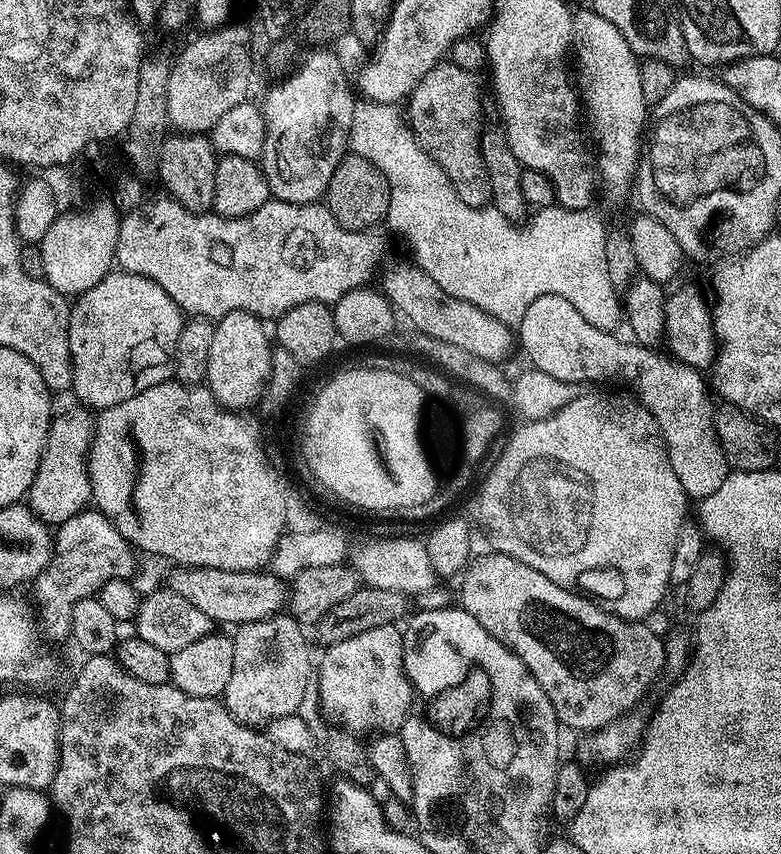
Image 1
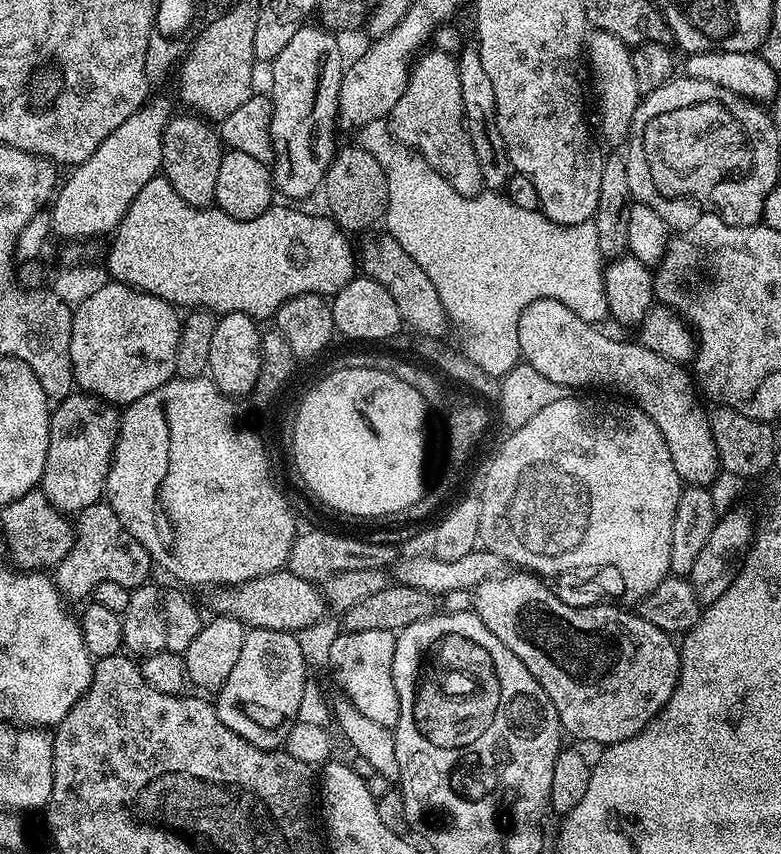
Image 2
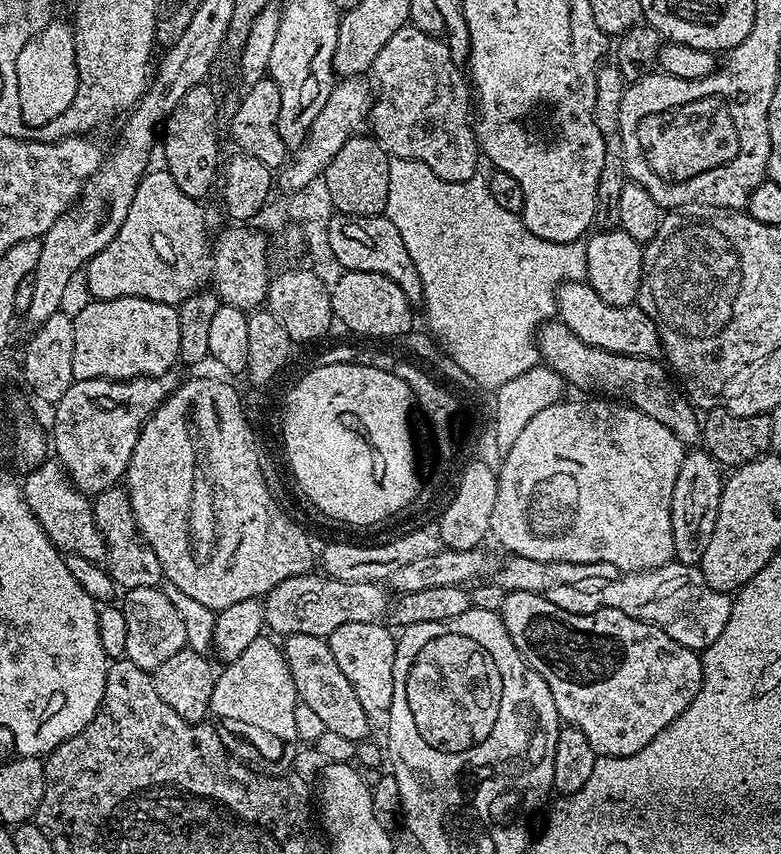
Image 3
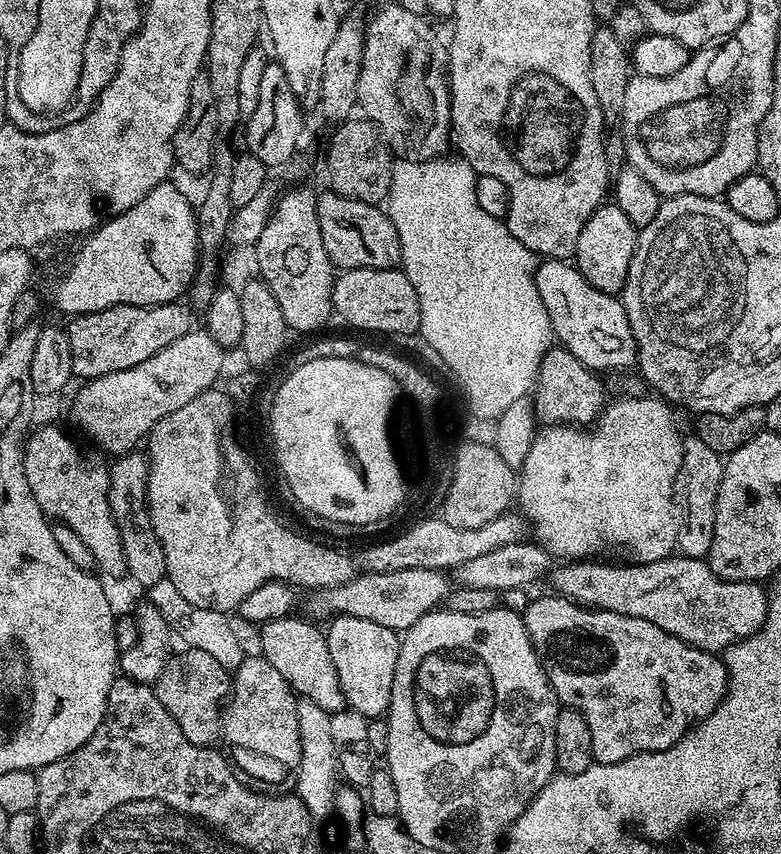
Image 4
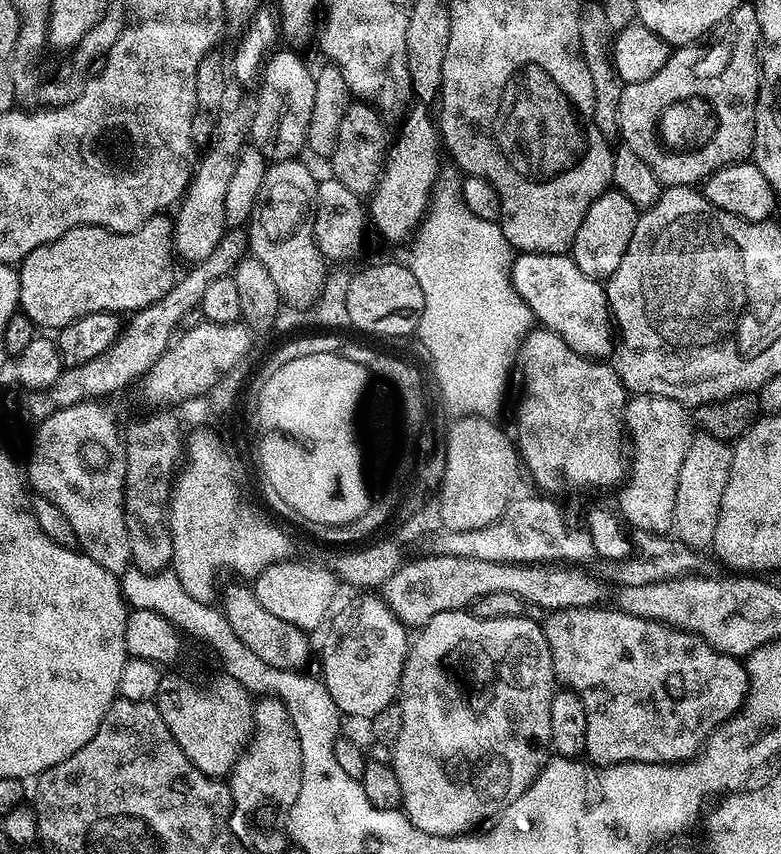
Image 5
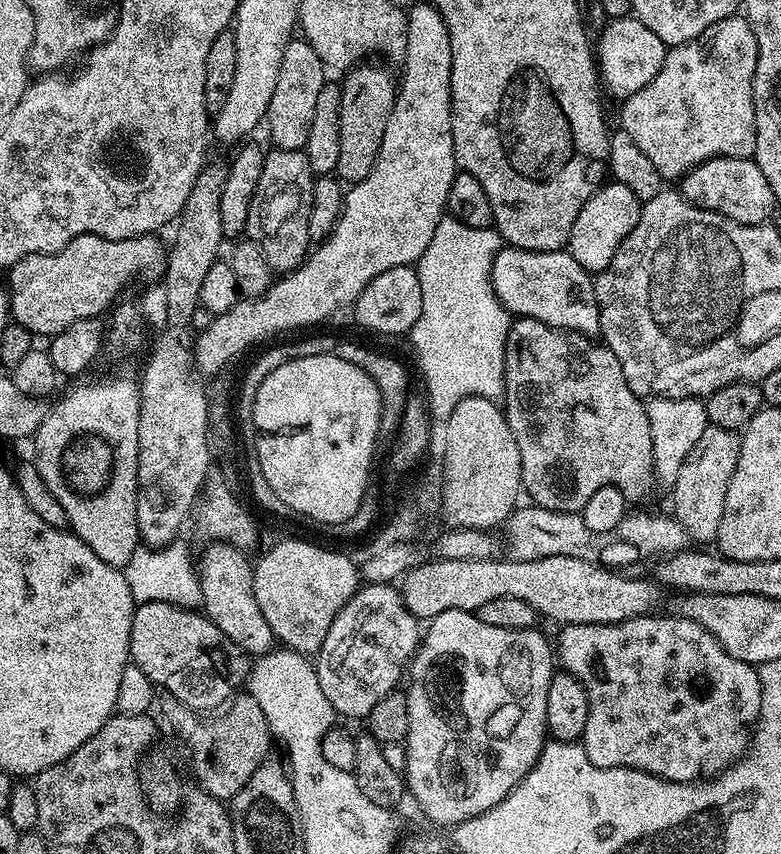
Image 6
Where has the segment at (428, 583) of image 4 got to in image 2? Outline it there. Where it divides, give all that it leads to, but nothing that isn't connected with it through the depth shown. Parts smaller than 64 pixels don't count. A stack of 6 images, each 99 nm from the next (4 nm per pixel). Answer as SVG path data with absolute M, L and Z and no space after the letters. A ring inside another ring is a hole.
M287 570L271 572L245 584L217 587L211 596L213 613L234 618L248 630L261 628L300 634L303 628L314 627L326 609L323 591L313 581L298 578Z

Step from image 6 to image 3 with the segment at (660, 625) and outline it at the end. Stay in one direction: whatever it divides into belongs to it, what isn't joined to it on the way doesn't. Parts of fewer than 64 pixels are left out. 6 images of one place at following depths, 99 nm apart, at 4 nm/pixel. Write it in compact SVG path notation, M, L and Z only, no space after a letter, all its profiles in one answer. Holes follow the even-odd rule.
M510 592L503 598L505 599L504 605L499 605L498 611L501 618L504 619L504 625L514 646L522 654L524 661L543 678L546 686L550 686L550 694L554 694L554 706L558 710L561 721L565 725L582 730L582 734L586 734L587 740L590 741L590 746L594 746L597 757L629 756L642 750L642 746L646 746L646 742L650 742L655 736L662 734L662 730L666 730L666 726L670 726L670 722L674 722L674 718L678 718L678 714L682 714L682 710L686 710L686 706L690 706L690 702L694 702L704 681L704 667L700 661L701 653L695 648L687 648L674 642L674 638L670 638L670 634L666 634L658 626L648 624L645 620L630 618L630 614L622 614L622 610L597 607L596 612L572 612L571 607L554 606L554 602L529 592Z

